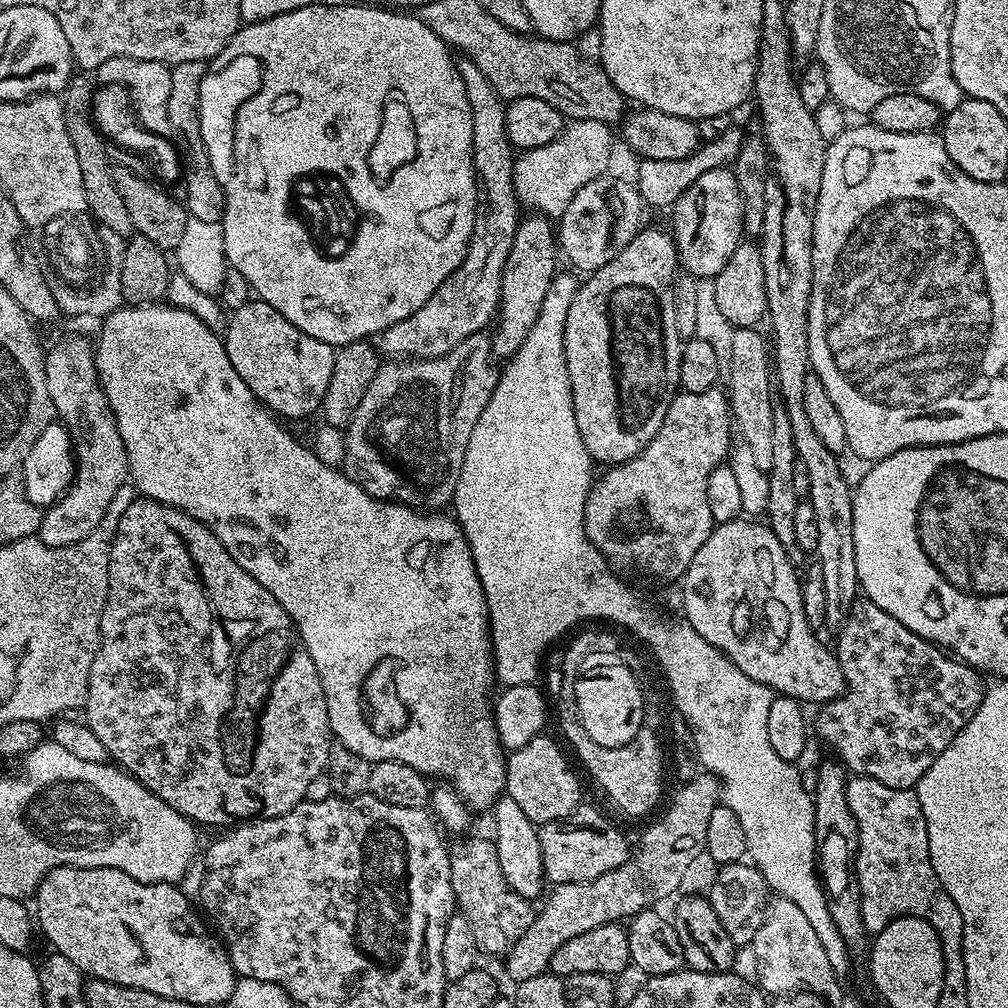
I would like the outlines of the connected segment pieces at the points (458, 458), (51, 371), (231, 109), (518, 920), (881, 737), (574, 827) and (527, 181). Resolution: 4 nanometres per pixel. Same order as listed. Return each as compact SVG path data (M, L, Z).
M475 332L444 356L392 358L381 363L346 429L342 471L362 486L366 494L376 500L390 500L421 510L444 510L451 505L466 458L466 446L470 434L474 434L474 422L478 422L496 389L498 368L492 365L494 344L486 337L484 332Z
M68 336L61 344L47 349L44 357L46 370L46 390L50 390L50 398L56 407L57 417L67 428L75 451L75 479L67 492L54 504L49 505L40 517L41 542L51 548L74 546L82 542L102 522L114 494L129 479L128 455L126 446L122 446L122 434L118 434L116 415L110 410L108 399L104 393L104 385L100 383L100 375L96 372L96 354L91 343L87 344L80 336Z
M242 54L221 68L205 71L202 78L198 94L198 126L202 126L202 146L206 146L206 158L210 158L214 178L218 178L222 185L228 184L230 174L234 174L234 122L238 110L260 92L263 84L264 67L261 60L250 54Z
M491 839L468 840L457 848L453 847L450 855L450 878L459 915L465 916L470 926L474 926L474 938L481 953L503 957L514 942L526 934L534 915L533 905L521 898L510 882L506 882L506 874L502 874L502 866L498 866L498 850Z
M867 598L857 599L853 604L838 635L834 653L844 671L847 691L819 709L820 728L841 761L849 762L856 756L857 773L866 773L891 788L915 789L922 774L926 774L942 750L954 742L956 735L983 702L986 684L980 681L983 680L981 673L950 658L947 651L914 634L902 626L898 618L890 618L886 610L878 610L878 606Z
M575 808L566 818L538 828L542 846L544 878L549 885L590 882L626 863L630 858L628 840L596 808Z
M573 120L565 123L564 129L554 138L554 142L546 142L546 146L529 148L516 156L514 166L514 190L516 198L525 209L549 218L559 218L570 206L574 194L586 186L594 178L605 175L609 171L608 163L612 160L613 129L600 120Z

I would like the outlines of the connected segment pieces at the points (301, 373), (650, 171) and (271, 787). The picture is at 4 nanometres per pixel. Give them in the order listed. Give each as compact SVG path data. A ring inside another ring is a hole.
M259 298L249 300L246 306L235 309L228 321L228 331L223 333L224 349L234 366L236 373L250 386L265 408L277 417L308 416L311 412L321 411L326 386L330 386L330 374L334 374L334 358L336 348L326 342L318 342L318 338L310 338L310 334L302 334L298 326L286 322L274 306Z
M734 126L730 130L726 130L726 134L722 134L722 138L703 141L700 147L694 150L694 154L690 154L686 158L641 159L640 165L636 168L636 177L634 177L636 191L639 192L641 201L647 207L649 204L652 208L671 209L672 205L678 202L678 198L682 198L682 194L686 190L690 190L690 186L694 186L694 182L698 182L698 178L702 178L702 174L706 174L706 170L728 168L735 164L736 155L742 146L744 137L745 133L739 132L739 127Z
M137 498L132 501L130 506L126 506L126 514L122 514L122 518L118 522L118 530L112 539L110 562L108 563L106 606L100 615L100 645L94 654L94 666L90 666L88 700L84 703L82 716L88 728L94 730L94 734L98 734L98 742L102 742L102 746L108 752L109 757L119 767L123 768L139 784L146 786L146 790L150 790L153 796L162 798L162 802L166 802L166 806L178 810L178 814L182 814L197 826L203 826L203 824L228 824L224 826L232 826L237 822L278 818L282 814L286 814L291 808L298 806L304 800L304 795L307 788L310 787L310 782L314 782L314 778L325 775L328 766L328 755L334 743L332 727L328 721L328 711L326 710L326 694L322 690L322 682L318 678L318 670L314 670L314 658L310 658L302 638L296 633L295 622L290 618L290 614L286 614L286 610L282 610L278 598L274 598L274 594L270 594L270 590L266 590L266 586L262 586L262 582L256 581L255 578L250 578L250 574L246 574L246 570L242 570L242 566L238 566L238 562L234 562L234 558L230 558L226 546L222 546L222 542L218 542L218 538L205 524L198 522L193 516L178 510L174 506L166 506L162 502L147 498Z

